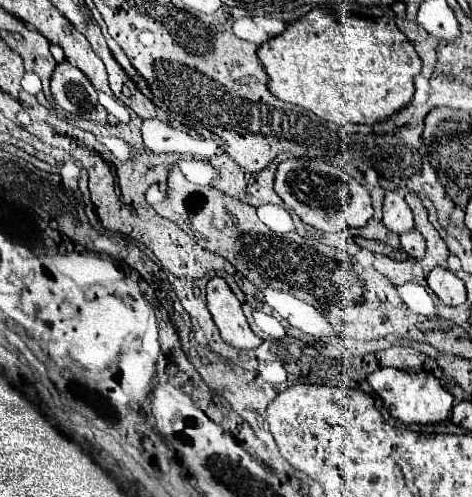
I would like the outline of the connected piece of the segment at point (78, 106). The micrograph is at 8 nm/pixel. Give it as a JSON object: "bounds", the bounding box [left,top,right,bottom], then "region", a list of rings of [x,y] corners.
{"bounds":[51,60,97,114],"region":[[[67,60],[55,66],[51,76],[51,96],[67,112],[85,114],[97,104],[97,92],[87,76]]]}

